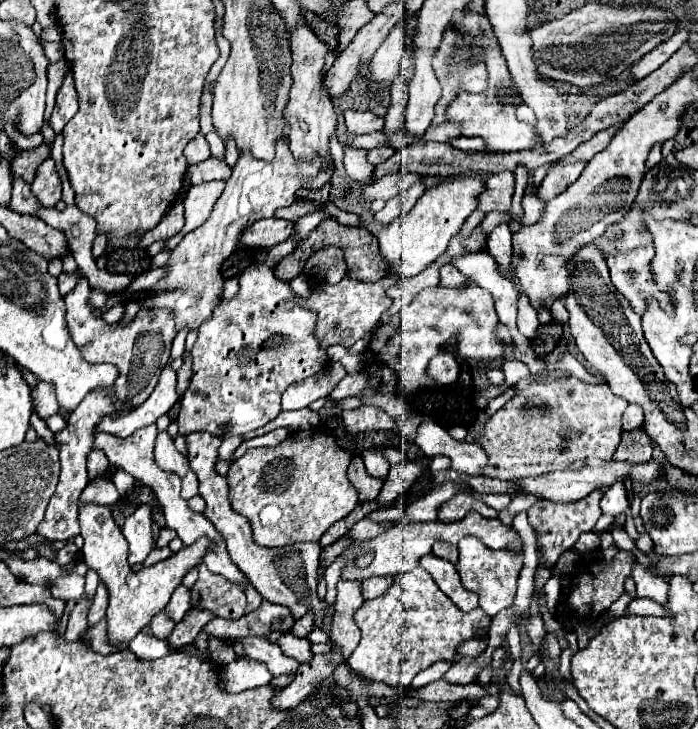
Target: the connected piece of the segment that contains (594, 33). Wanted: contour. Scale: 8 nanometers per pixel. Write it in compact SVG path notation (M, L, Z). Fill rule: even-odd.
M585 4L565 14L561 20L531 28L531 40L535 40L533 58L539 66L539 72L543 72L545 76L587 88L619 76L643 54L651 52L659 42L671 38L675 32L675 16L667 10L653 6L613 8L605 4Z

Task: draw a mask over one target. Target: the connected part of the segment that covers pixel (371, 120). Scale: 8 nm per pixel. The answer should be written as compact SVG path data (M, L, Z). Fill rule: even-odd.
M347 110L345 112L345 124L349 134L369 134L369 132L379 132L383 128L383 118L379 118L373 112L357 112L357 110Z

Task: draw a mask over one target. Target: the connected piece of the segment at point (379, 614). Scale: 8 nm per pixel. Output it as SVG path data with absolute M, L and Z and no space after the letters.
M423 568L395 576L391 588L379 598L365 600L353 618L361 630L361 642L347 664L393 688L409 686L413 676L433 662L453 662L459 654L457 646L475 638L479 630L487 630L491 624L491 618L487 618L483 610L461 612Z

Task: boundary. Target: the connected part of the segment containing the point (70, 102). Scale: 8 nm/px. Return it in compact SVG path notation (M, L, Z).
M67 72L63 78L61 88L57 90L57 100L55 100L55 108L51 114L51 128L55 134L61 134L63 126L77 114L77 90L73 86L73 74Z

